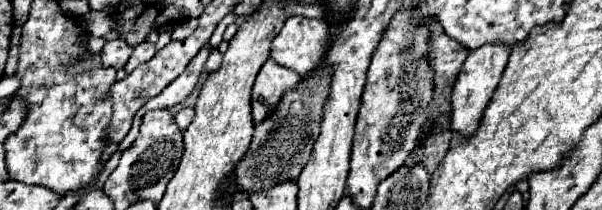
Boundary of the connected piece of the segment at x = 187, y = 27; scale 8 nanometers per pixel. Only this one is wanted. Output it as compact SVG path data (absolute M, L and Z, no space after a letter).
M195 19L177 23L175 29L173 29L173 33L171 33L171 39L173 39L173 41L183 41L183 39L187 39L189 35L193 35L195 29L197 29L197 21L195 21Z

